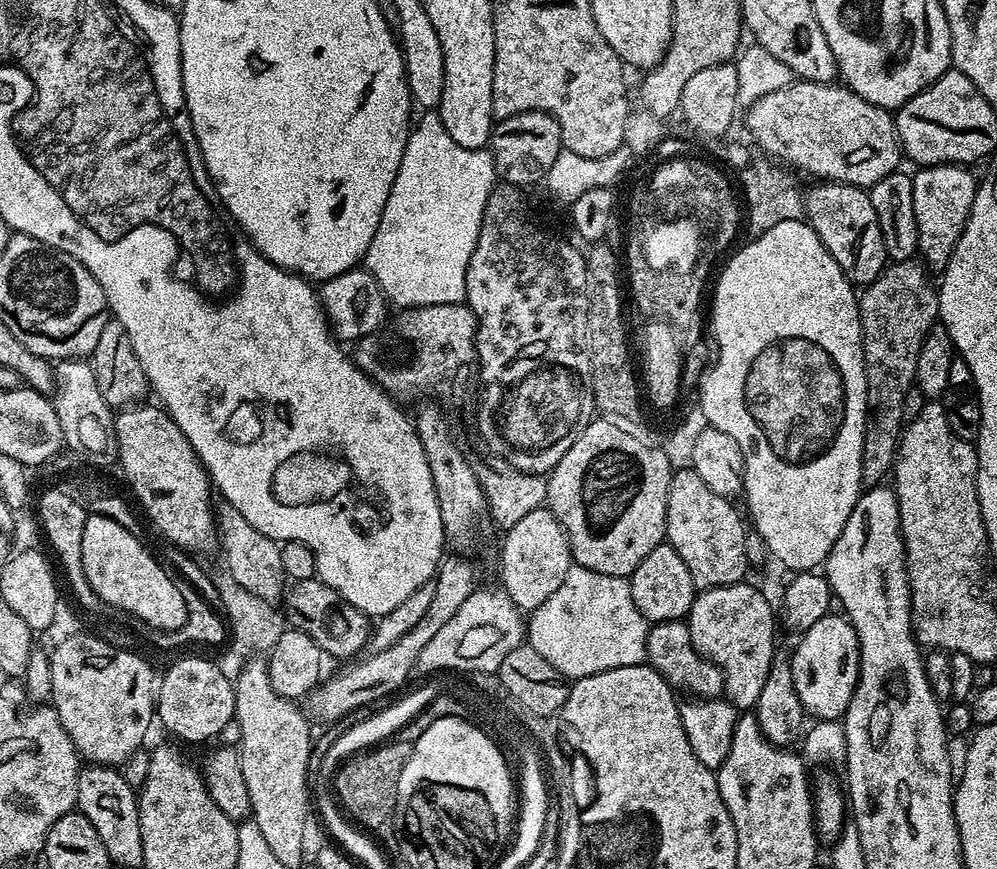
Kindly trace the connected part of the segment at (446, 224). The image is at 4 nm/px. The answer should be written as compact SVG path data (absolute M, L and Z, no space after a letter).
M424 114L418 120L411 125L398 178L390 186L382 222L378 222L374 242L362 261L385 297L404 308L464 300L466 266L478 242L486 202L498 180L491 151L458 146L446 134L439 115Z

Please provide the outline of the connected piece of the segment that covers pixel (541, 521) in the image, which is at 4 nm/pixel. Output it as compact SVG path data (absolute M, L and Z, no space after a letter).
M541 506L526 514L505 531L500 554L502 590L524 612L542 604L565 580L572 565L572 553L561 524L547 507Z

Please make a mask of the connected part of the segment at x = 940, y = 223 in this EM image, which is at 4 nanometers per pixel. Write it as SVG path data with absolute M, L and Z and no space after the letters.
M930 164L911 173L914 194L914 218L918 226L918 249L923 263L932 270L948 265L954 246L968 221L978 187L978 176L963 164Z

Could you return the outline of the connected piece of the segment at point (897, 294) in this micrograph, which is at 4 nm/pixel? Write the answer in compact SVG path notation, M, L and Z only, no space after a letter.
M919 259L897 260L889 263L880 277L867 285L859 293L860 301L860 338L862 341L862 370L866 374L868 391L868 411L862 424L860 442L860 479L865 485L876 486L884 475L893 471L896 463L896 450L901 431L905 425L902 418L902 402L906 392L916 383L918 350L928 336L932 325L937 323L940 315L940 298L931 280L929 269Z

